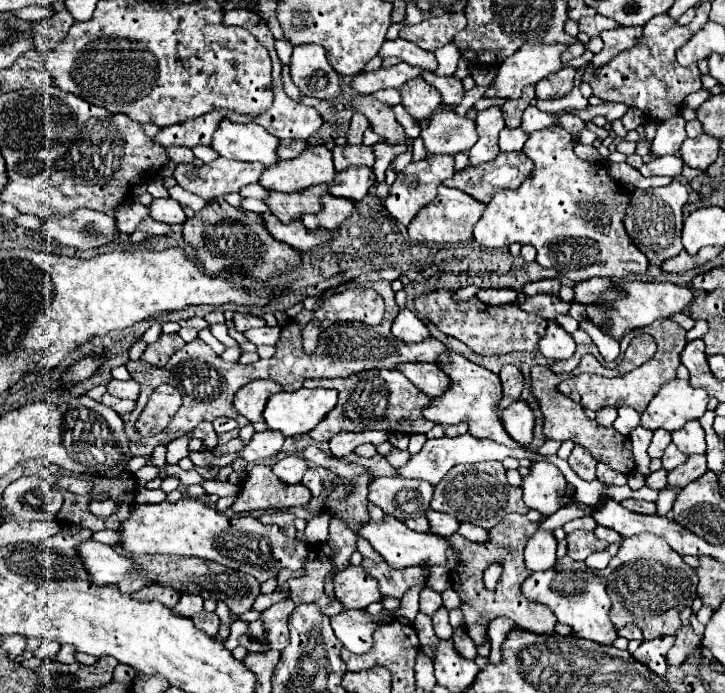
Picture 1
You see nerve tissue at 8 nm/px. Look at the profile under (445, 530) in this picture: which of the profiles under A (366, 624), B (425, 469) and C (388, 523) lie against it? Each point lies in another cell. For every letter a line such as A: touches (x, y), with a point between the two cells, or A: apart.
A: apart
B: apart
C: touches (437, 534)

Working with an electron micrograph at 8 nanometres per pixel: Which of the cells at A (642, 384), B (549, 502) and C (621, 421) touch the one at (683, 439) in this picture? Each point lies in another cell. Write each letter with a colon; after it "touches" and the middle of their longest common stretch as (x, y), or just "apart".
A: apart
B: apart
C: apart

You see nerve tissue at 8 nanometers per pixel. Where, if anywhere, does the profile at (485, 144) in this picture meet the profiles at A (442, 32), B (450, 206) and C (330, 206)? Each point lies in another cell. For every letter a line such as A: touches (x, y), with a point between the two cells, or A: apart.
A: apart
B: apart
C: apart

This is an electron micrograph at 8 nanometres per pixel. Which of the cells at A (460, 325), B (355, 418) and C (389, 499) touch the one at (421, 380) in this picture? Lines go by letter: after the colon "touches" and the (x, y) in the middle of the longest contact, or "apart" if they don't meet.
A: apart
B: touches (413, 383)
C: apart

